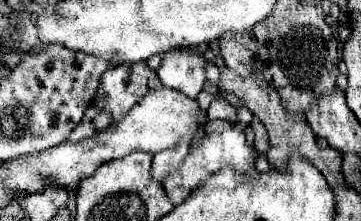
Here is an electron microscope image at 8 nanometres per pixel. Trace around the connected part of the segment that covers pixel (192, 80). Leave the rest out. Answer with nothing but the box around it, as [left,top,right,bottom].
[158,49,206,97]

